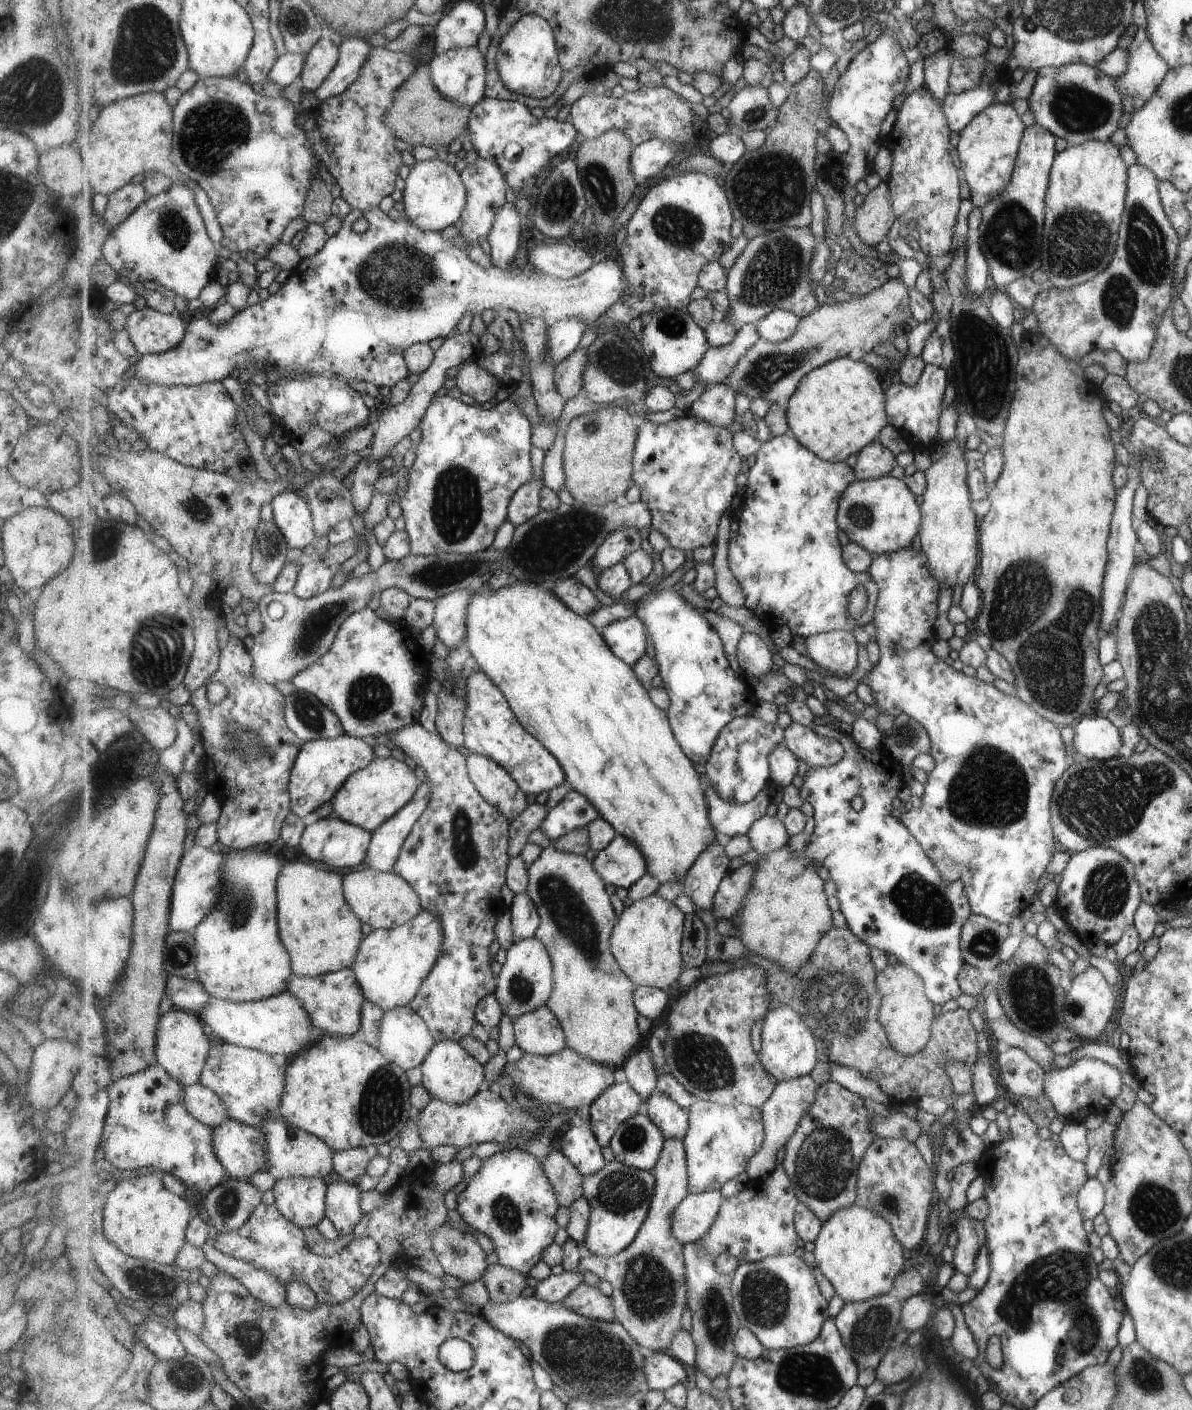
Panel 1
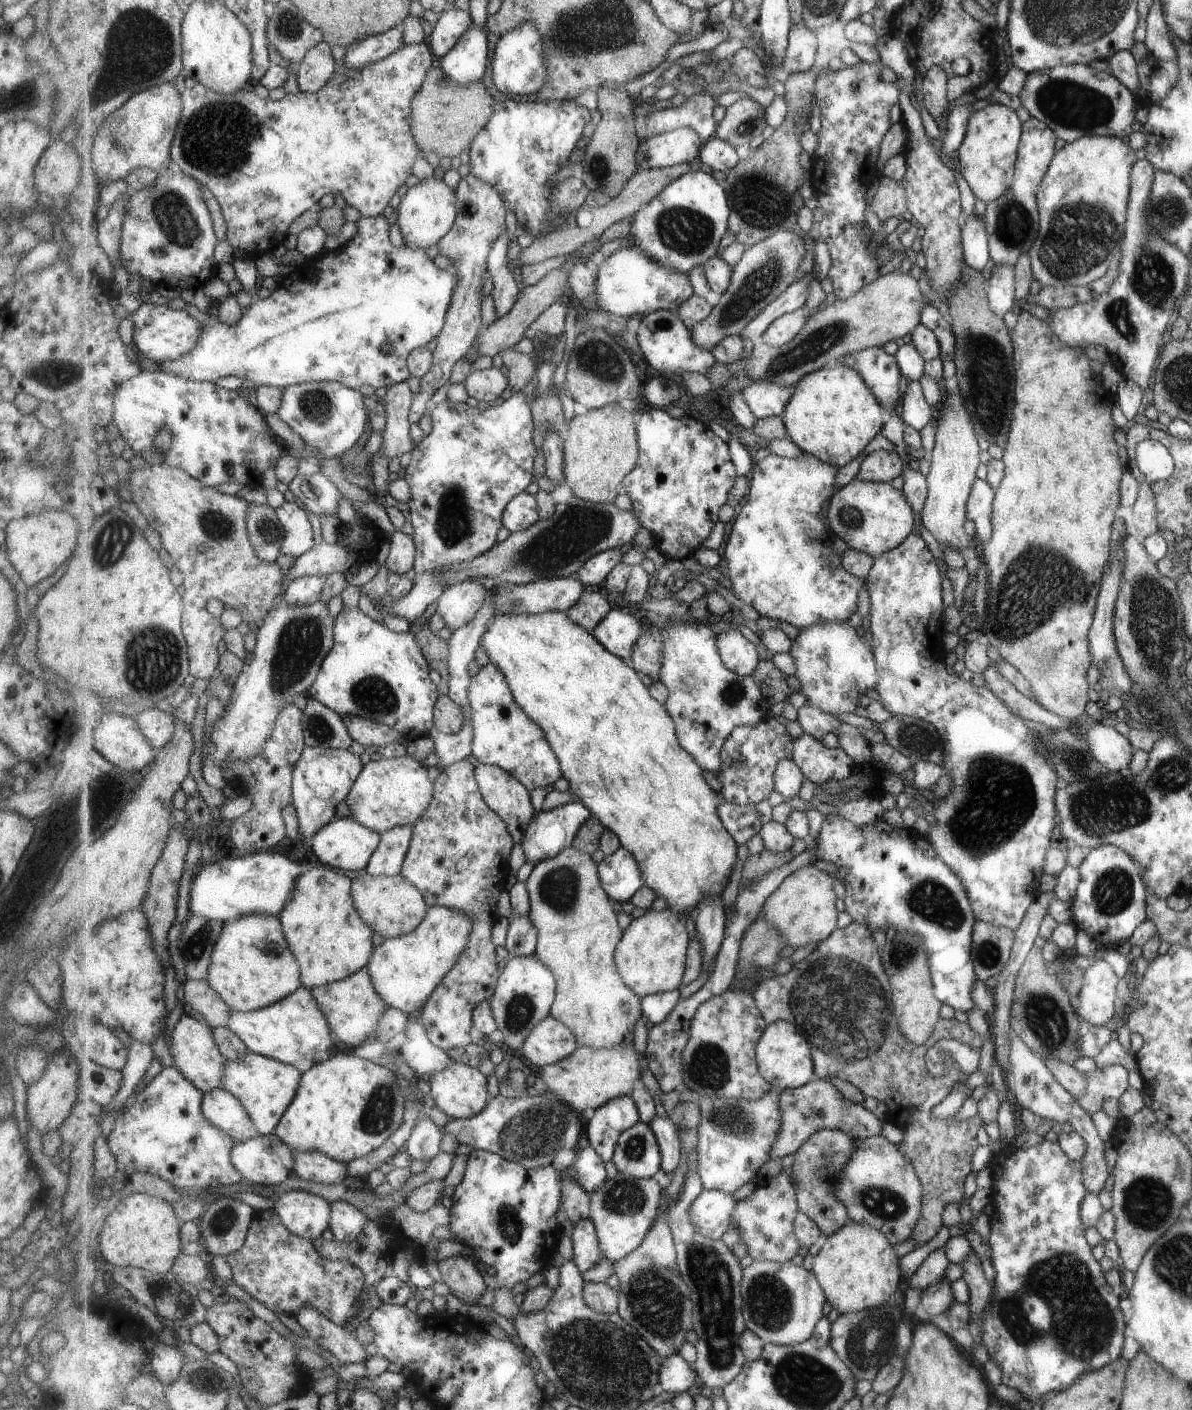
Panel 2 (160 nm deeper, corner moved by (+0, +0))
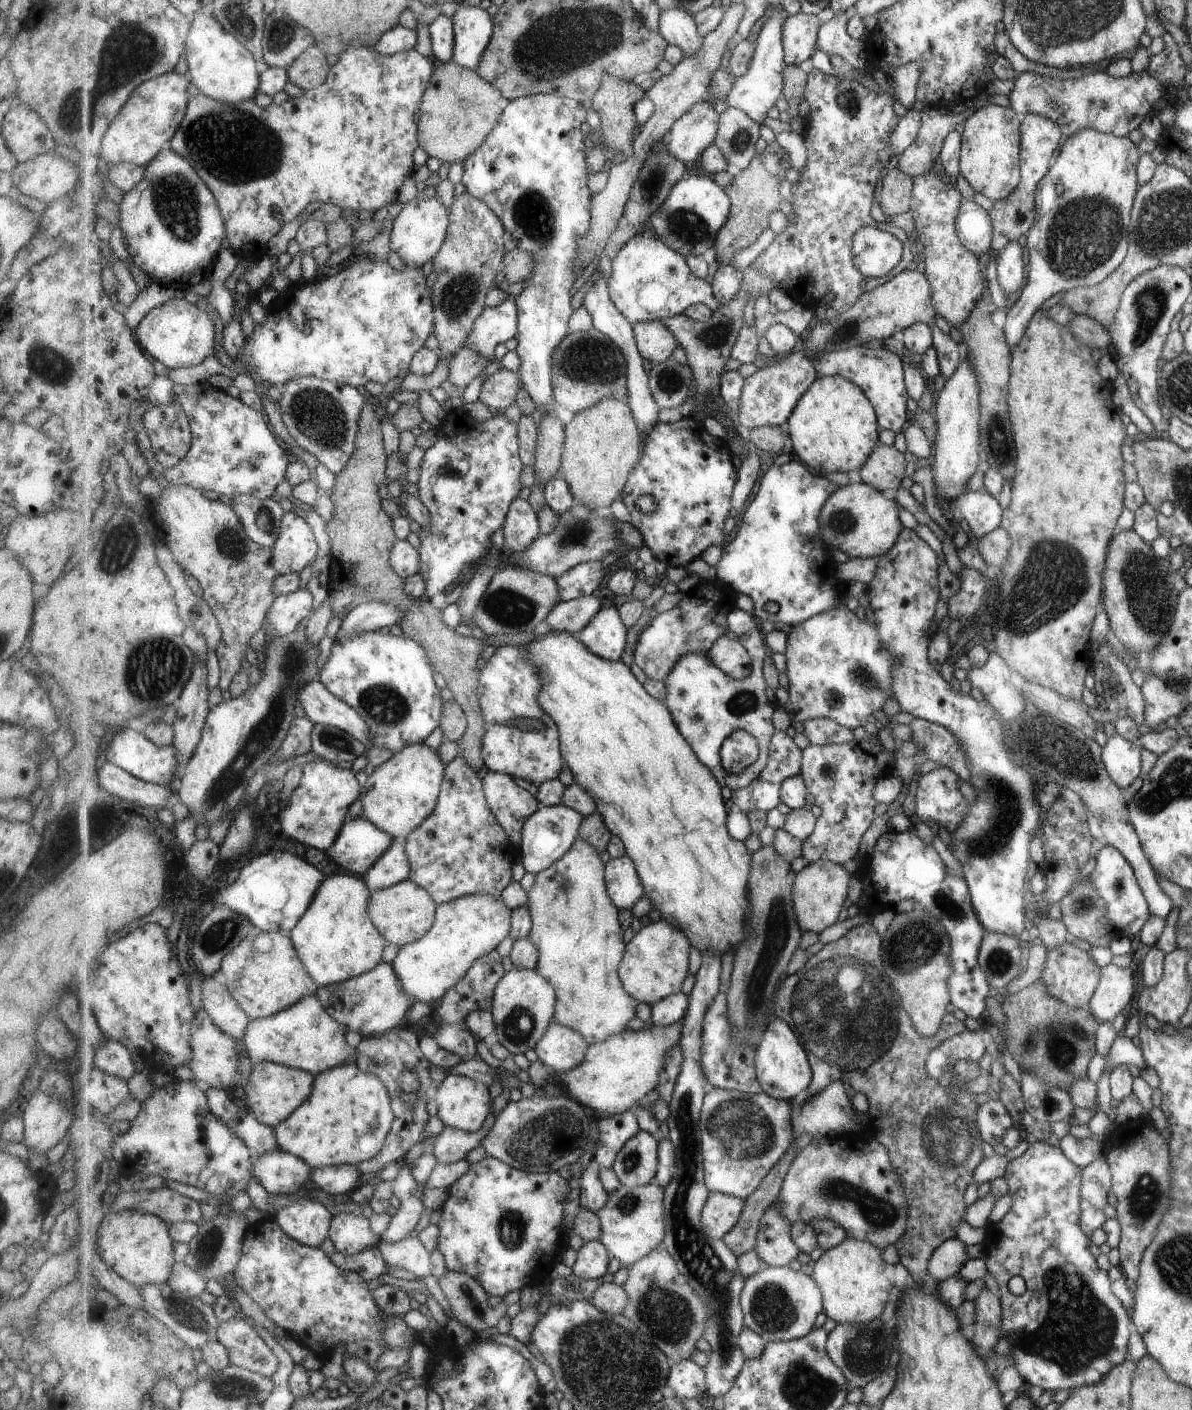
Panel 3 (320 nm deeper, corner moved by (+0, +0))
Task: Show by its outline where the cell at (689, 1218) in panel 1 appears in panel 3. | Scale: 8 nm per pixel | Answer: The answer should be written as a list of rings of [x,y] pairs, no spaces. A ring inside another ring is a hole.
[[[710,1192],[702,1212],[702,1223],[711,1238],[722,1239],[737,1226],[746,1200],[725,1193]]]

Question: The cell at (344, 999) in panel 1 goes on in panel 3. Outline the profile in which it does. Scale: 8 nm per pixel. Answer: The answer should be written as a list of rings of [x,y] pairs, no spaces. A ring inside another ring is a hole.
[[[381,962],[374,969],[342,983],[318,989],[317,995],[327,1012],[348,1030],[358,1032],[362,1038],[378,1037],[392,1028],[402,1026],[402,1021],[415,1004],[402,987],[391,963]]]

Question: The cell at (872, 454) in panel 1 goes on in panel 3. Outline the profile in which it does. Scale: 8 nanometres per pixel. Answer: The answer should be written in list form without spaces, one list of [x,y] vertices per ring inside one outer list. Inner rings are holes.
[[[882,444],[877,446],[868,462],[861,468],[860,478],[881,492],[891,488],[896,490],[905,476],[903,468],[905,460],[896,445],[888,447]]]

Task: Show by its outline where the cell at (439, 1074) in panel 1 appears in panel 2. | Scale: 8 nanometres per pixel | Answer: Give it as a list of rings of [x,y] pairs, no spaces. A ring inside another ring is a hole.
[[[452,1059],[446,1069],[425,1078],[430,1085],[430,1096],[434,1099],[435,1104],[452,1119],[471,1118],[479,1114],[490,1101],[489,1092],[487,1092],[487,1086],[489,1086],[487,1075],[478,1068],[461,1061]]]

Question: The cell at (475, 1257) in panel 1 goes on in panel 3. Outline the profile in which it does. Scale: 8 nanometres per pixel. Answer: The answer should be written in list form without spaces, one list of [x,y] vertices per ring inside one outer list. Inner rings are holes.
[[[447,1270],[440,1278],[439,1285],[455,1320],[467,1324],[475,1333],[496,1327],[503,1320],[506,1310],[504,1302],[493,1306],[491,1296],[472,1276]]]

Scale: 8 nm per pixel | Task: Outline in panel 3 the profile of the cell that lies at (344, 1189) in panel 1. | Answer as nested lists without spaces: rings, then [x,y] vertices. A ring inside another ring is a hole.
[[[339,1213],[333,1217],[330,1240],[335,1250],[346,1255],[356,1255],[366,1248],[377,1247],[381,1236],[371,1230],[369,1218],[365,1218],[364,1214]]]

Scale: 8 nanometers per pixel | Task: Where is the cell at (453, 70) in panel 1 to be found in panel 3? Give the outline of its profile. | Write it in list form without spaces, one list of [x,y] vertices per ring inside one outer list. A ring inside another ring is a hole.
[[[479,5],[459,7],[453,16],[456,28],[453,61],[476,70],[494,33],[493,17]]]

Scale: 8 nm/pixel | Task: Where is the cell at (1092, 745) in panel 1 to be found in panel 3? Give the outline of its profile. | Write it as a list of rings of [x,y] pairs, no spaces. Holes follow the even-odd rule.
[[[1115,734],[1107,739],[1100,754],[1111,780],[1124,791],[1139,776],[1140,746]]]

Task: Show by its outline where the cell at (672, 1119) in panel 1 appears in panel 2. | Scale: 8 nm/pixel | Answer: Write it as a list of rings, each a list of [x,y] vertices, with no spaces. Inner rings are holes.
[[[668,1116],[667,1118],[655,1117],[651,1125],[656,1132],[662,1152],[662,1172],[671,1175],[682,1155],[682,1142],[677,1124]]]

